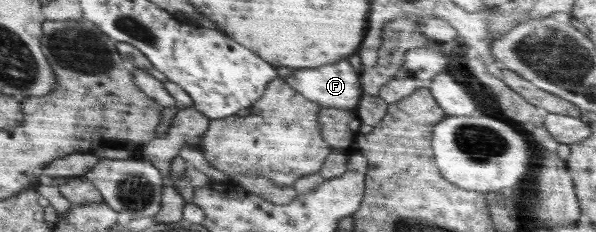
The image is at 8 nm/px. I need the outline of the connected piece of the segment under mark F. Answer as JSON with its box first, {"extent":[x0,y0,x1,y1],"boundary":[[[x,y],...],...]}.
{"extent":[286,60,362,110],"boundary":[[[349,60],[313,70],[294,70],[286,83],[321,107],[354,110],[362,98],[360,75]]]}

